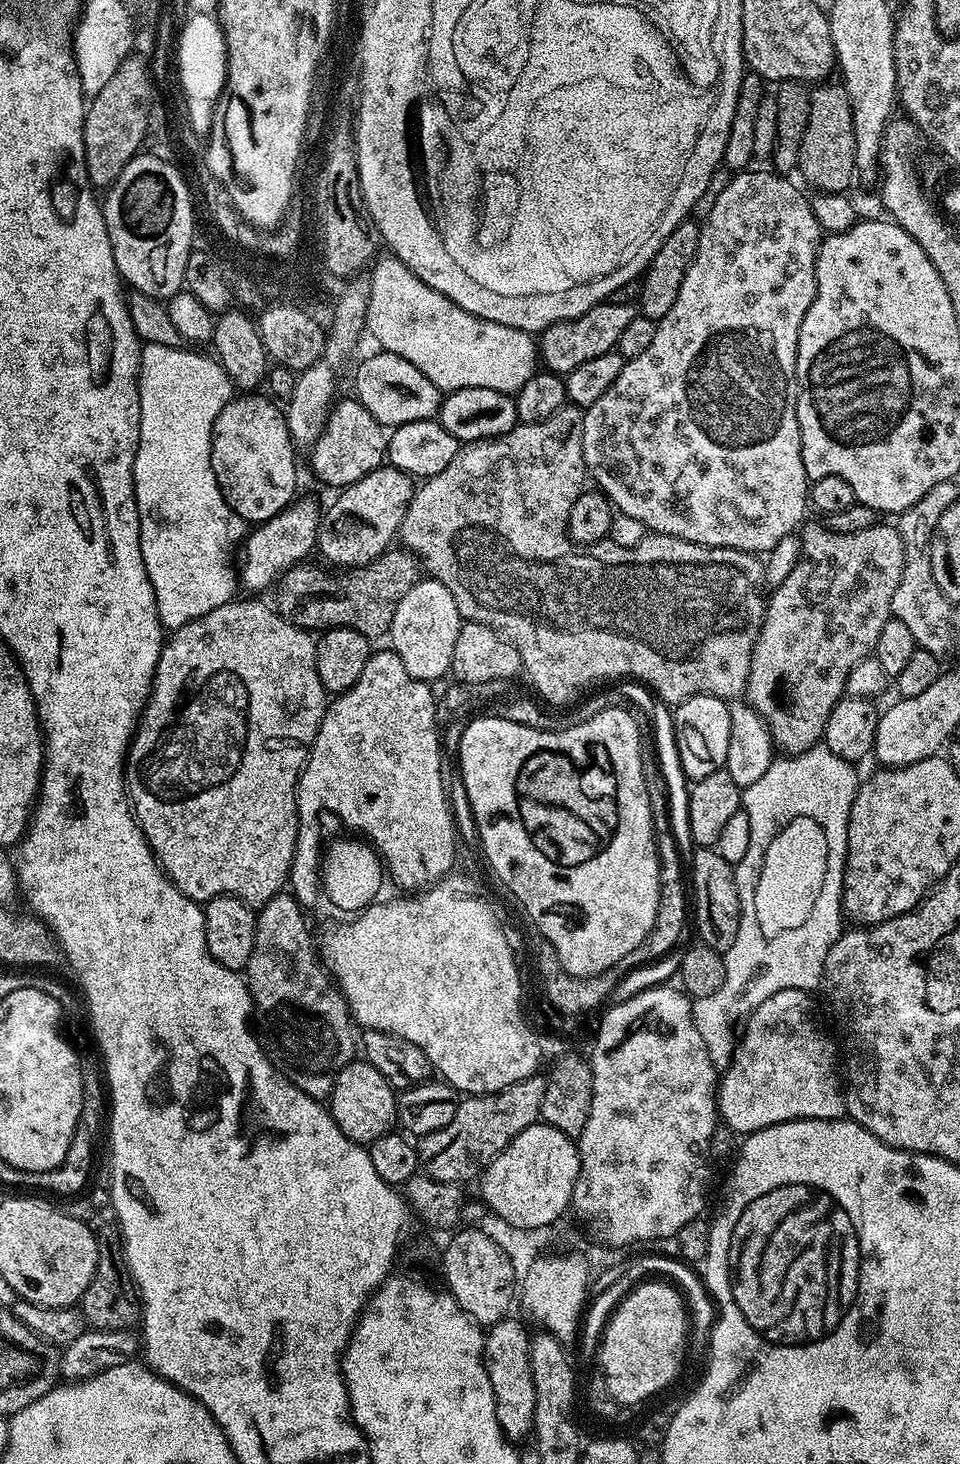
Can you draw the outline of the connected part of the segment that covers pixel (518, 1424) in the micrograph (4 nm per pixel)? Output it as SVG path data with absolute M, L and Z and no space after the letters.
M505 1318L487 1329L484 1337L484 1369L494 1390L498 1426L513 1442L533 1435L535 1386L531 1370L530 1333L520 1320Z

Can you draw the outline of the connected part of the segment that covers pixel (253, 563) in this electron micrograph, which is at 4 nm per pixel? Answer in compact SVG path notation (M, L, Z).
M293 499L292 503L269 520L257 523L242 541L244 561L238 564L238 580L249 588L249 593L260 594L263 588L277 583L284 573L297 564L307 561L308 551L315 549L320 534L322 508L312 500Z

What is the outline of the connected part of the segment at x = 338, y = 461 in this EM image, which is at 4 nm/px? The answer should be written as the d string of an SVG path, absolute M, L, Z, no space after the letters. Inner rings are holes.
M337 399L331 406L324 429L310 448L312 472L322 483L335 490L343 490L385 463L388 437L385 425L378 423L374 414L370 414L370 410L366 410L359 400Z

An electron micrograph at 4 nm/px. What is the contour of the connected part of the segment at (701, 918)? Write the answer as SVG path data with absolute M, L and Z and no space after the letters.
M700 846L695 851L692 868L690 864L690 892L694 897L694 924L696 920L696 932L700 935L697 937L708 948L723 954L734 946L734 938L738 938L740 895L736 889L736 870L715 847Z

